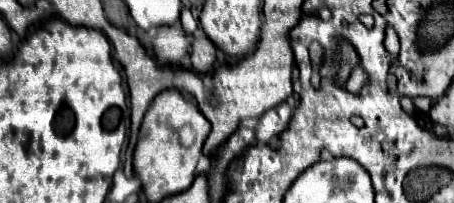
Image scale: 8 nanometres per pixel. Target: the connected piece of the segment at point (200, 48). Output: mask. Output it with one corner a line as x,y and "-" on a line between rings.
197,36
191,42
191,62
193,70
209,72
215,62
215,44
207,36

